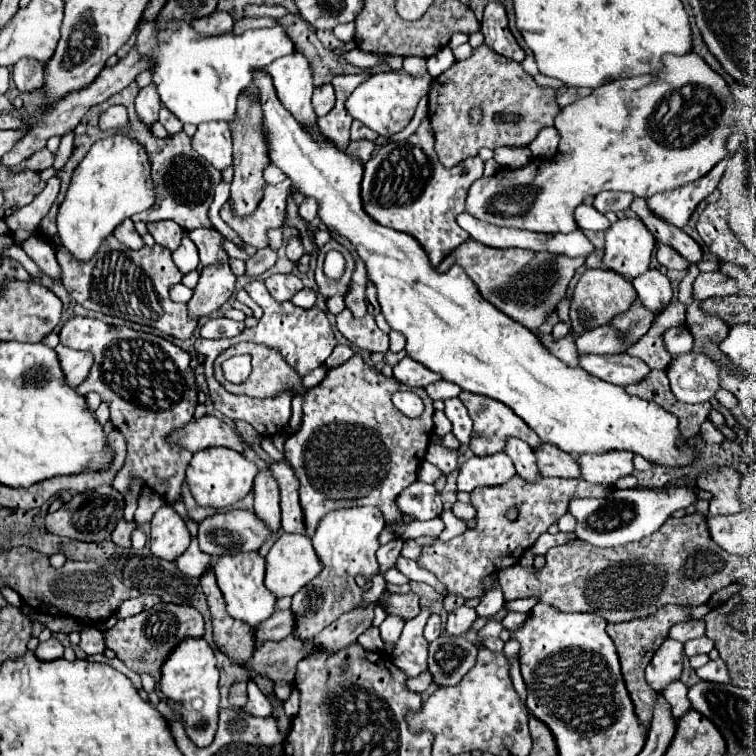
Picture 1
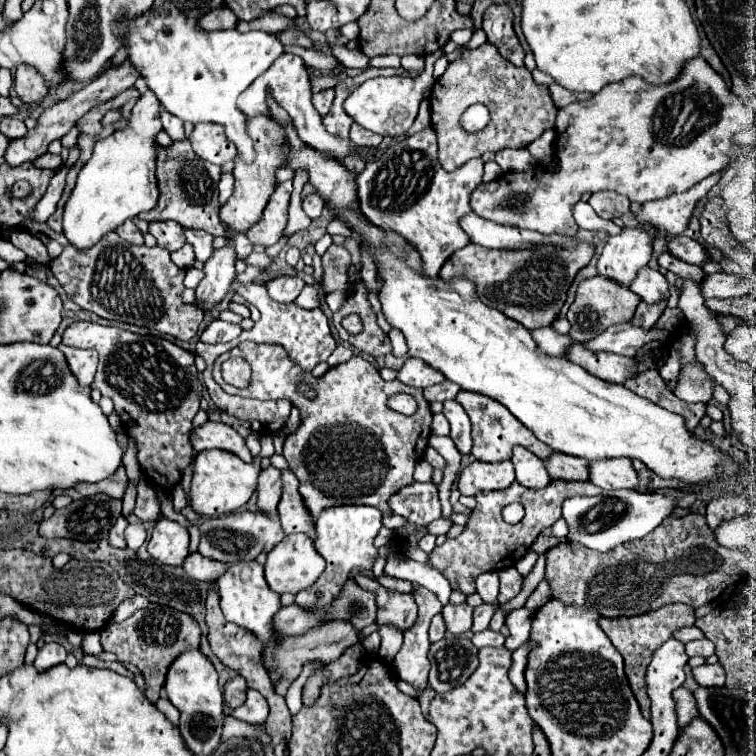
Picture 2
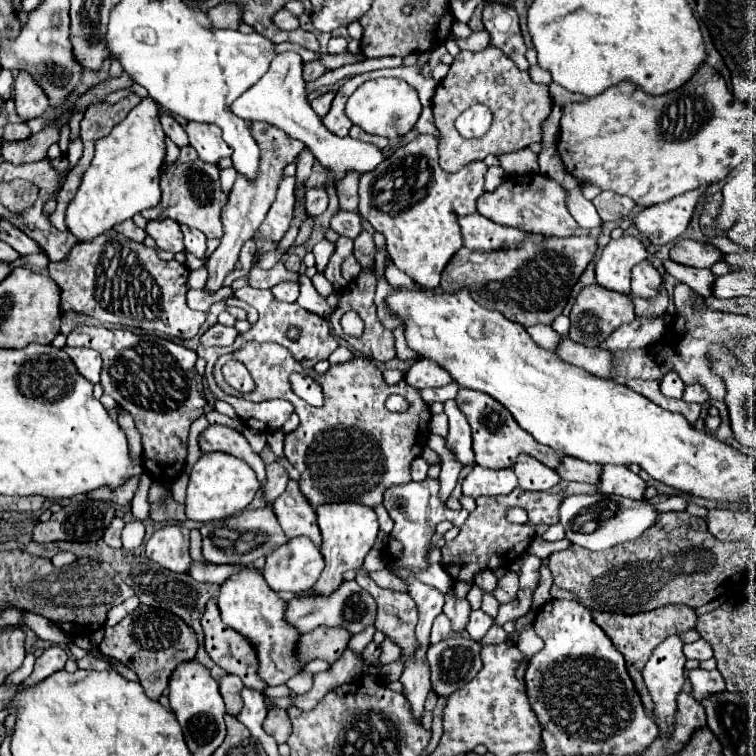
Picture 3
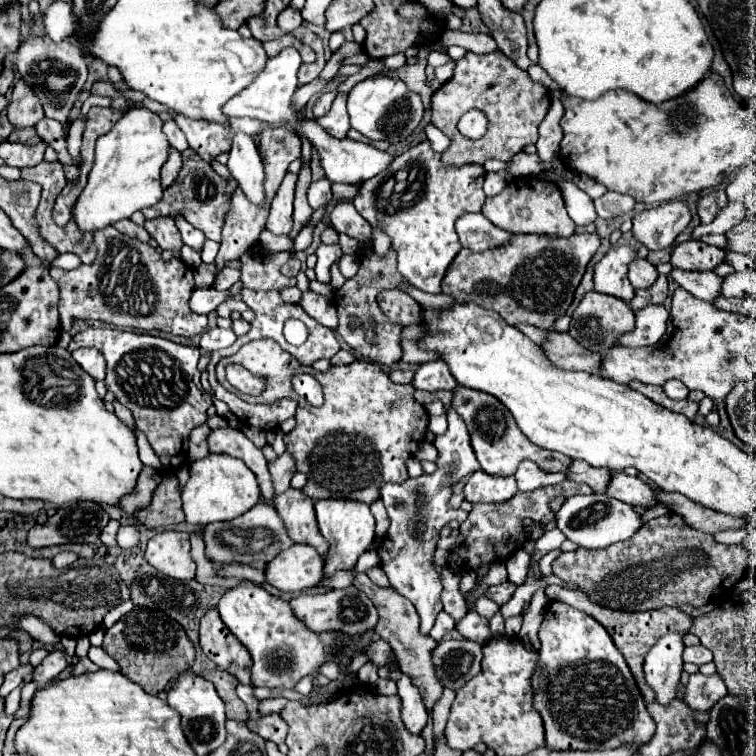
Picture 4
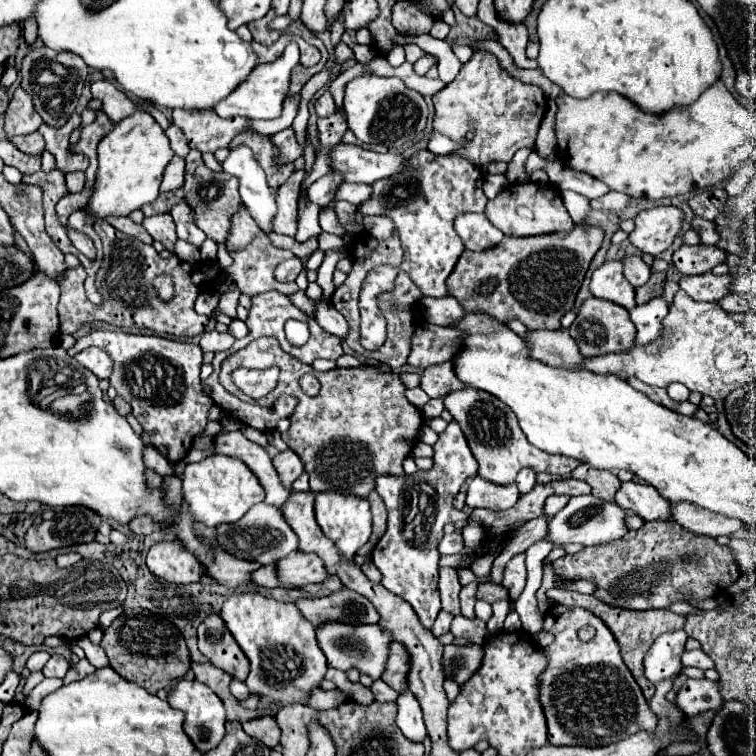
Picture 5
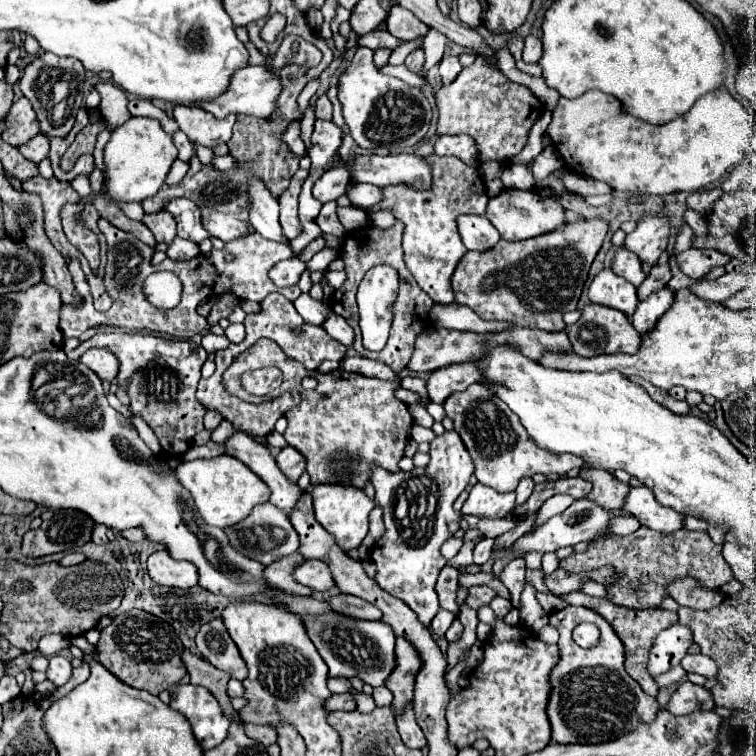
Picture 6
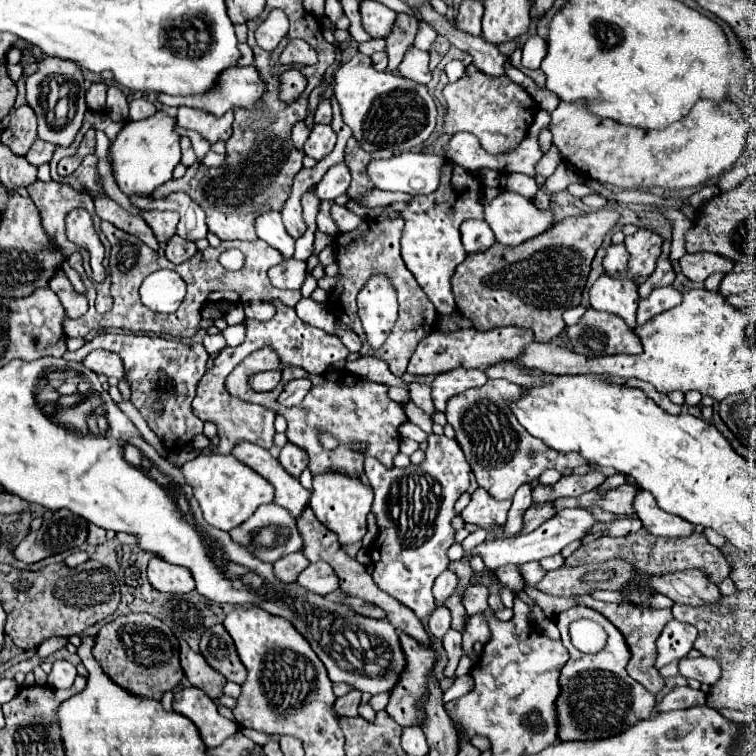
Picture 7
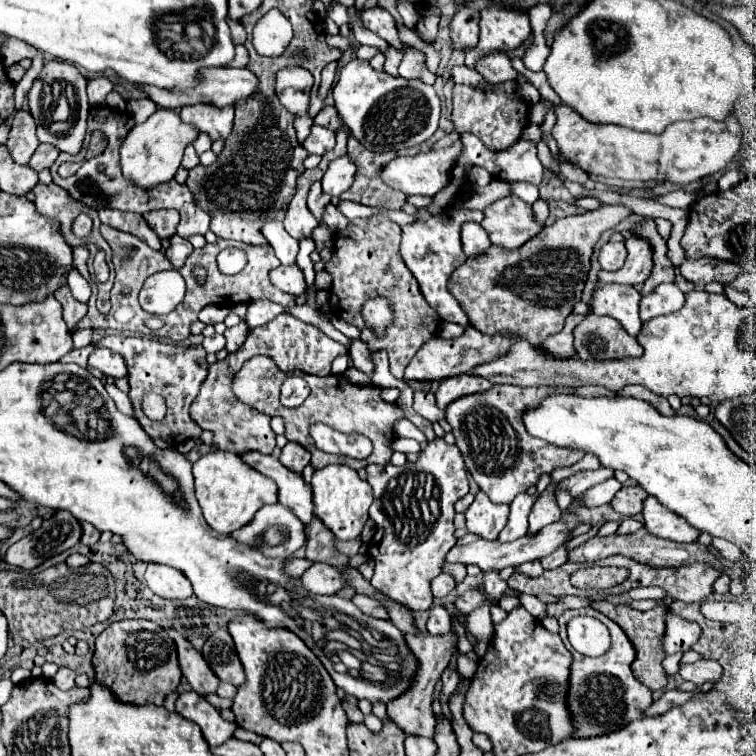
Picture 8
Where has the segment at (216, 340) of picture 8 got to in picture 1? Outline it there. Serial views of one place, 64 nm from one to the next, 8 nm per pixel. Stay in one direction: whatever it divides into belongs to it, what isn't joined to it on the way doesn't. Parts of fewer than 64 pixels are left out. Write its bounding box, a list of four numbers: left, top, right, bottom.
[200,316,244,340]

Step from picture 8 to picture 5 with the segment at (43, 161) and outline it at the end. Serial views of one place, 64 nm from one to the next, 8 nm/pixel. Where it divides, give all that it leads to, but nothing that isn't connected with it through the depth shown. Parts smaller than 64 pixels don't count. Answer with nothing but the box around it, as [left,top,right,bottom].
[12,132,44,156]

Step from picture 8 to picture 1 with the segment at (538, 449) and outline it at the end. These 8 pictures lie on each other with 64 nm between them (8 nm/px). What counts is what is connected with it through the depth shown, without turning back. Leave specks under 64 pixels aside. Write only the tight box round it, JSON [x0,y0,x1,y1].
[458,390,542,456]

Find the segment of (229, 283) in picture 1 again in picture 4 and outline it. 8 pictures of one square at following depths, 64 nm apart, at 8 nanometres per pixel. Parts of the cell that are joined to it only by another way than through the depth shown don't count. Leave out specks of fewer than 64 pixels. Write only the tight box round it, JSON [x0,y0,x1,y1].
[216,128,300,272]

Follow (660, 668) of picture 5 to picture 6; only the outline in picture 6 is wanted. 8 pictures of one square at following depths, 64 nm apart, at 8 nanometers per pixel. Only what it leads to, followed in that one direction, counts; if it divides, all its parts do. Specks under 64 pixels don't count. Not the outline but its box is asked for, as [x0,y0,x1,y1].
[648,624,692,676]

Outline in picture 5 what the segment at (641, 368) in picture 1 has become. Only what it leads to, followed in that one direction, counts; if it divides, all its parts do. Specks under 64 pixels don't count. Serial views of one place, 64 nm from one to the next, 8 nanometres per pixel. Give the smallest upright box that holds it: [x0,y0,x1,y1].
[524,330,584,370]

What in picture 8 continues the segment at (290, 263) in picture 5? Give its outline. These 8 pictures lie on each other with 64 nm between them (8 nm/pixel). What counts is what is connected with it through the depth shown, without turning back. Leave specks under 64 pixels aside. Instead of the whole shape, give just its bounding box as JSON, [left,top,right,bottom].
[270,264,306,296]

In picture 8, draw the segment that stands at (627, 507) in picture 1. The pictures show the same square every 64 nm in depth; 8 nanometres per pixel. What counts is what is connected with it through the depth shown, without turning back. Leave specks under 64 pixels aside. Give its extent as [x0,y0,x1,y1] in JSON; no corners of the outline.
[446,514,576,572]

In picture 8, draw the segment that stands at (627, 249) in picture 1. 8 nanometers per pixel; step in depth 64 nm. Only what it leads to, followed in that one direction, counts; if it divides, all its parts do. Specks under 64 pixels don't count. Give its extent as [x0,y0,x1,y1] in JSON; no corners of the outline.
[592,284,642,336]

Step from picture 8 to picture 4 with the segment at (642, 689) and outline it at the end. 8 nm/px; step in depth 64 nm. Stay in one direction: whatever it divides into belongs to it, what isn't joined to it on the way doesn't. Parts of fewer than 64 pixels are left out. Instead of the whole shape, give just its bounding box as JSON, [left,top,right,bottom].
[532,602,656,750]

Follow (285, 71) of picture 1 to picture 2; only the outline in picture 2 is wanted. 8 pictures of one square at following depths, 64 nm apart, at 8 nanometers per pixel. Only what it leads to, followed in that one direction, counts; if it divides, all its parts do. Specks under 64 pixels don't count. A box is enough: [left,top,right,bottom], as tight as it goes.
[236,54,376,162]

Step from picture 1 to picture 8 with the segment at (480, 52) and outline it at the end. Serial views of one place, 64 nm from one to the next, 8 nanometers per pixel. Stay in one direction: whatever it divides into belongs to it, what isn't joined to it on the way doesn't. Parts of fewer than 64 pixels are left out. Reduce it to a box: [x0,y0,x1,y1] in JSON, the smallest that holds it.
[452,82,528,150]

